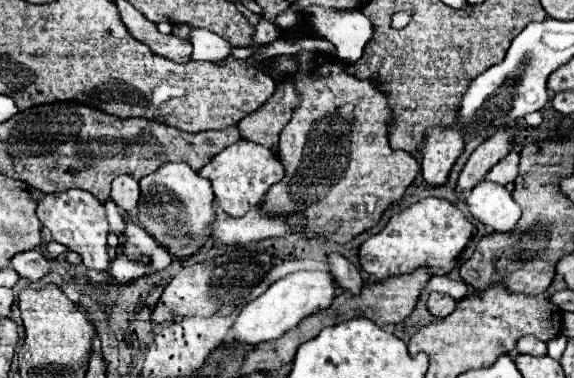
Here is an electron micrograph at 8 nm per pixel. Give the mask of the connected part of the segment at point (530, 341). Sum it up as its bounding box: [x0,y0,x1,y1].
[516,336,548,356]

